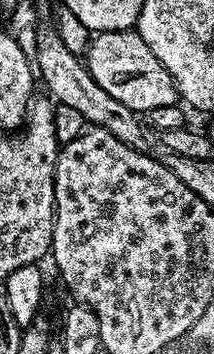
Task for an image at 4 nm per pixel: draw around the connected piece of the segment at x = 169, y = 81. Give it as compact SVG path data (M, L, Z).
M138 31L94 34L87 46L85 64L101 91L113 95L117 103L125 103L137 115L146 115L153 107L169 107L180 100L174 79L165 71L161 59L149 51L149 43L141 39Z

